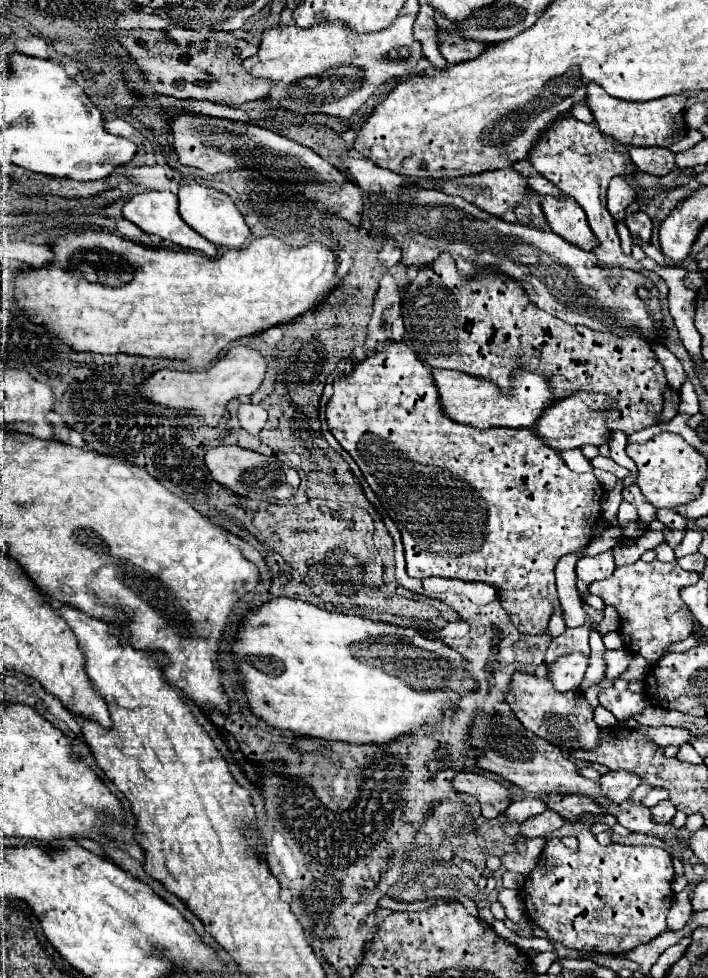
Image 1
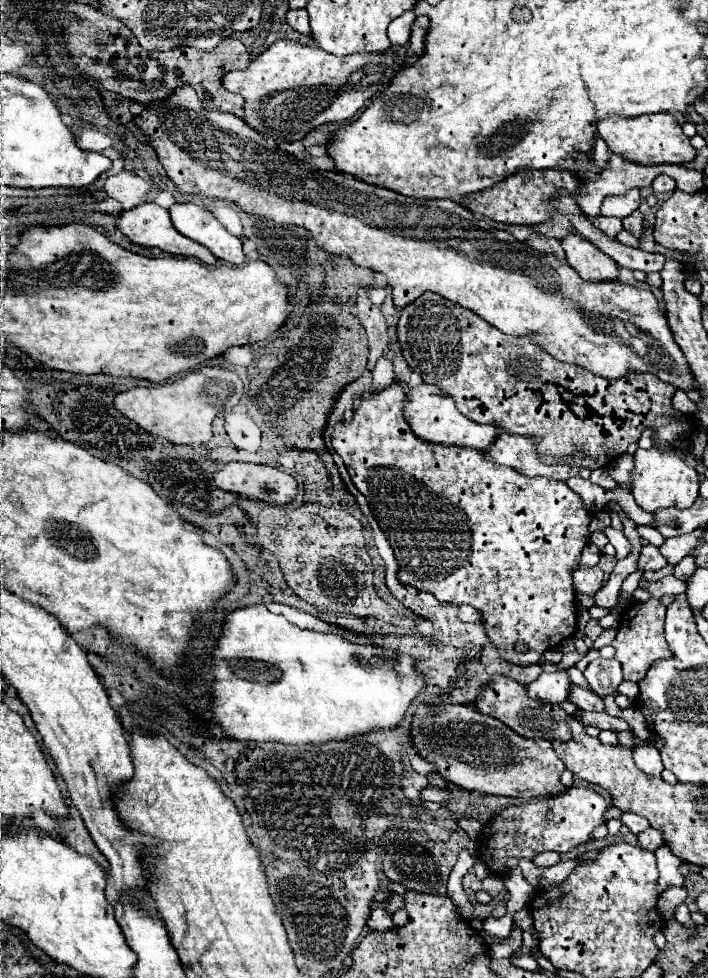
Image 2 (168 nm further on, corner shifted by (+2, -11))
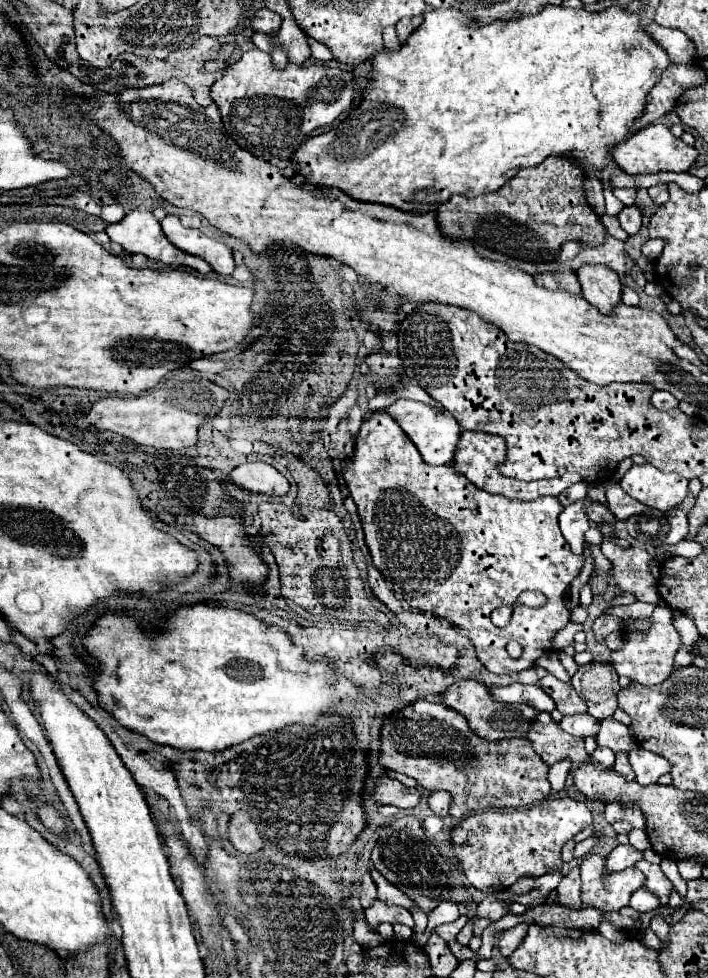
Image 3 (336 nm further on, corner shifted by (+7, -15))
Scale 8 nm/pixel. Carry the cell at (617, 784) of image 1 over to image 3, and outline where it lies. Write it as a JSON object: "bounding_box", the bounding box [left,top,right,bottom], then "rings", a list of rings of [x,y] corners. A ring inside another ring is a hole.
{"bounding_box":[451,797,593,893],"rings":[[[571,797],[545,799],[531,809],[503,809],[471,815],[453,827],[451,843],[469,883],[481,891],[495,893],[509,889],[519,877],[539,877],[553,867],[561,867],[561,847],[591,825],[591,821],[593,815],[583,801]]]}

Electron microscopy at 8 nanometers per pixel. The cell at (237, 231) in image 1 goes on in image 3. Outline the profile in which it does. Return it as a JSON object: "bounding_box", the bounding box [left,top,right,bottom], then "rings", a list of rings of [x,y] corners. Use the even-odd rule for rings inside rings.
{"bounding_box":[161,215,235,277],"rings":[[[167,215],[161,221],[161,227],[163,227],[163,233],[181,251],[205,259],[213,267],[213,271],[217,271],[219,275],[227,277],[233,273],[233,269],[235,269],[233,253],[229,251],[229,247],[225,243],[219,243],[219,241],[207,237],[199,229],[183,227],[179,217],[175,217],[175,215]]]}

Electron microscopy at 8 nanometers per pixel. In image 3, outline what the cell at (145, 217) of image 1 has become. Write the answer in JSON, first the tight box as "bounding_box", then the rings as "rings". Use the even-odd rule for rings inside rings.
{"bounding_box":[107,209,211,275],"rings":[[[135,209],[135,211],[129,211],[121,221],[117,223],[109,223],[107,225],[107,235],[111,241],[119,243],[127,253],[143,253],[147,255],[149,259],[155,259],[155,261],[161,261],[165,265],[185,265],[185,267],[191,267],[195,271],[199,271],[201,275],[207,275],[211,273],[211,265],[207,261],[203,261],[201,257],[195,257],[195,255],[189,255],[181,249],[177,249],[161,231],[161,225],[159,221],[155,219],[155,215],[147,209]]]}

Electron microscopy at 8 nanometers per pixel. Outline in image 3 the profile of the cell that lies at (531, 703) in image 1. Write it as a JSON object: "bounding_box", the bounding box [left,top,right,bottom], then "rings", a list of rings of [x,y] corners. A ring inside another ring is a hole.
{"bounding_box":[441,679,539,739],"rings":[[[467,679],[467,681],[457,681],[455,685],[451,685],[443,695],[441,701],[455,709],[457,713],[461,713],[463,717],[467,717],[471,729],[477,735],[483,735],[483,739],[511,739],[511,737],[527,737],[529,729],[533,727],[539,711],[529,707],[529,705],[517,705],[517,703],[499,703],[493,699],[489,687],[481,681],[475,679]]]}

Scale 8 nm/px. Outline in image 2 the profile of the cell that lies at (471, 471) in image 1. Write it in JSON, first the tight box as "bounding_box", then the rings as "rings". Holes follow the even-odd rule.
{"bounding_box":[332,385,592,665],"rings":[[[390,385],[388,389],[380,391],[380,393],[370,393],[364,395],[360,399],[358,409],[354,411],[354,417],[350,423],[338,423],[334,427],[332,433],[332,447],[334,451],[342,457],[356,489],[368,499],[370,509],[374,519],[378,521],[380,529],[384,531],[390,547],[394,549],[394,557],[398,561],[398,579],[404,585],[410,585],[418,591],[426,591],[432,593],[438,601],[442,603],[456,603],[456,605],[472,605],[476,611],[480,611],[482,621],[484,621],[484,629],[488,639],[494,643],[494,647],[498,649],[500,657],[512,665],[532,665],[538,663],[542,653],[548,649],[558,647],[564,639],[570,639],[576,633],[576,593],[572,589],[572,573],[578,569],[578,561],[580,561],[580,553],[582,547],[590,541],[590,531],[588,531],[588,523],[592,519],[592,515],[584,509],[580,497],[564,483],[564,481],[552,481],[552,479],[544,479],[544,477],[534,477],[528,479],[516,471],[512,471],[510,467],[498,467],[494,461],[488,461],[480,451],[476,449],[464,449],[464,447],[446,447],[446,445],[434,445],[434,443],[426,443],[422,439],[418,439],[410,425],[406,423],[406,419],[402,417],[402,409],[404,409],[404,385]],[[514,643],[526,643],[530,647],[528,653],[516,653],[514,651]]]}

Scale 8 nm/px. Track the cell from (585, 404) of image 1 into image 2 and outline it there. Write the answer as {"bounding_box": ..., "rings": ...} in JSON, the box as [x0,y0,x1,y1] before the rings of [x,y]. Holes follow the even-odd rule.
{"bounding_box":[484,433,579,481],"rings":[[[500,433],[496,437],[496,443],[484,453],[488,459],[492,459],[498,465],[512,467],[518,473],[526,477],[550,477],[558,481],[568,481],[570,477],[578,475],[579,468],[570,465],[544,465],[538,459],[536,453],[536,441],[530,437],[518,437],[518,435],[508,435]]]}

